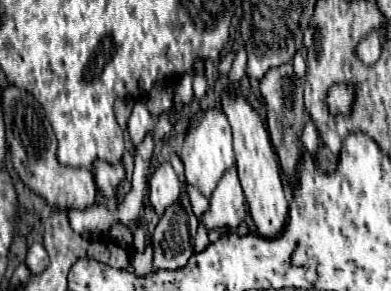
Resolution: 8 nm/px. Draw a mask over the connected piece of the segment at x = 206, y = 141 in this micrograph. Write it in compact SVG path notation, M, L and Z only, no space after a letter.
M206 110L198 126L194 126L184 140L184 148L180 152L180 160L184 162L184 176L188 184L194 184L206 198L216 188L218 180L224 176L226 170L234 166L234 152L232 152L232 132L230 124L220 110Z

